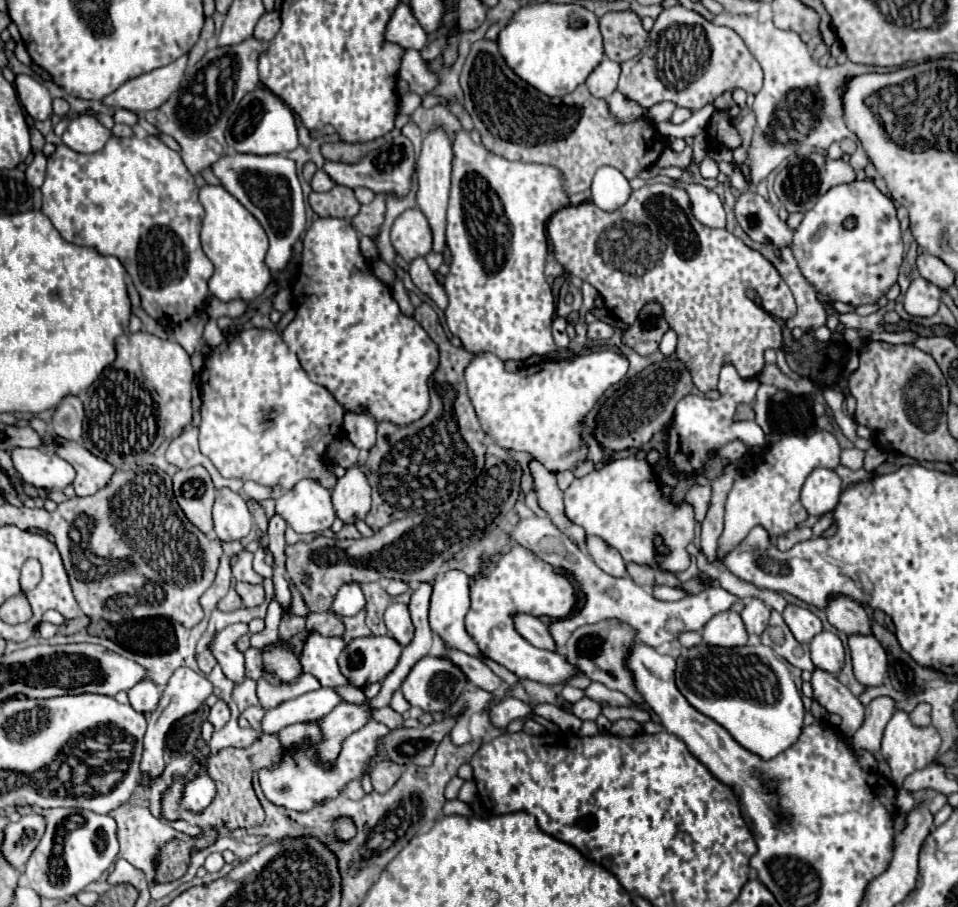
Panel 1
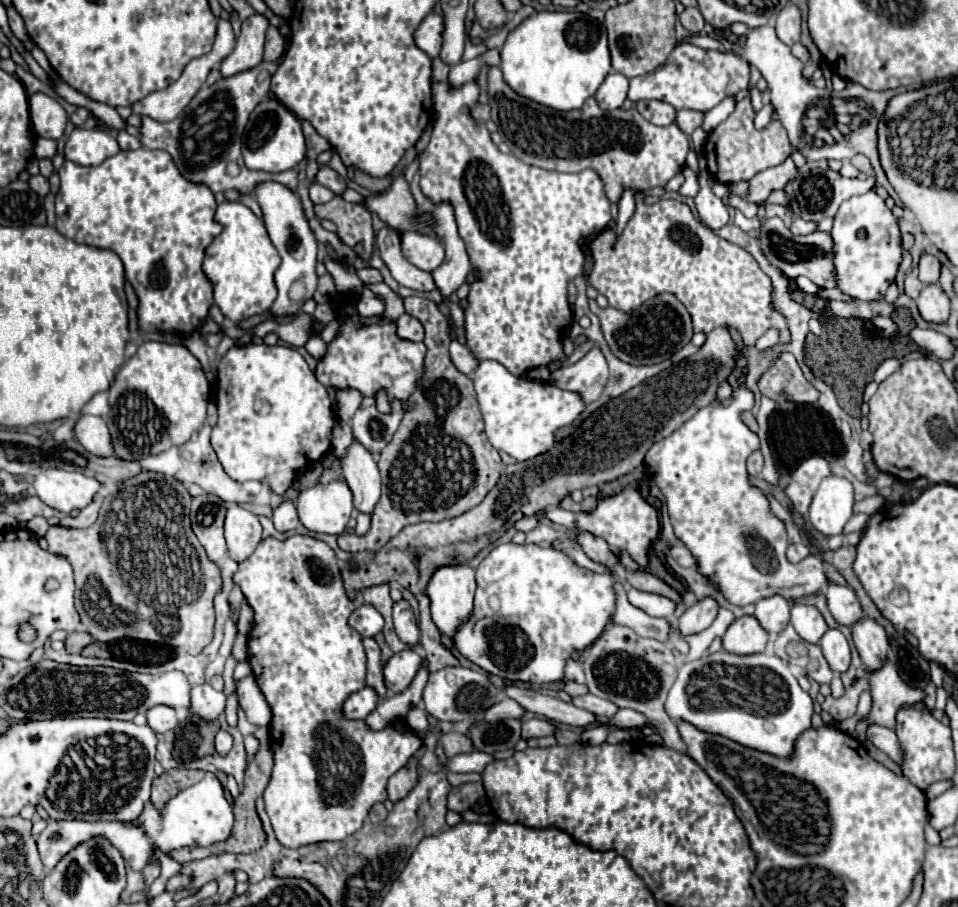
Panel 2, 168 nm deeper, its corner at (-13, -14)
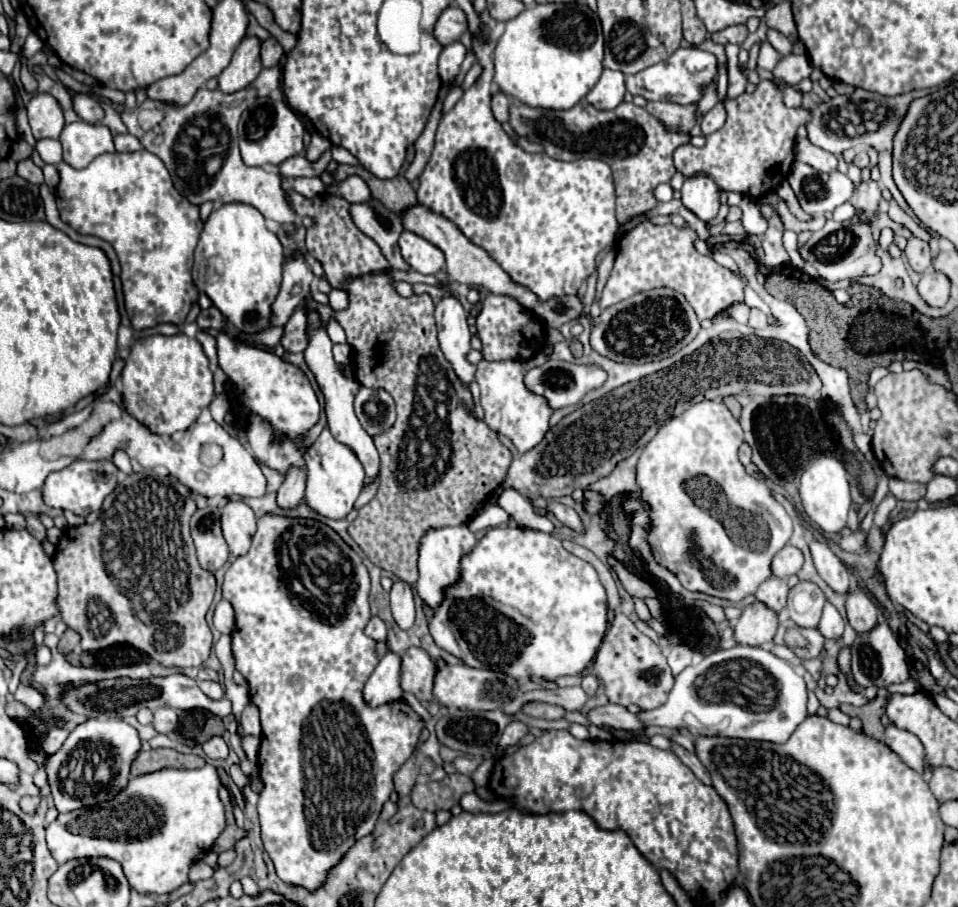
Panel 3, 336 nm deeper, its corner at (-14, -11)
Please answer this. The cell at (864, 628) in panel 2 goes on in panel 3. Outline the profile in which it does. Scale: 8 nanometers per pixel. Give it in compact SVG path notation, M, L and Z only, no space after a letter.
M854 585L846 595L846 613L852 629L860 635L872 631L880 623L878 607L866 597L866 593Z

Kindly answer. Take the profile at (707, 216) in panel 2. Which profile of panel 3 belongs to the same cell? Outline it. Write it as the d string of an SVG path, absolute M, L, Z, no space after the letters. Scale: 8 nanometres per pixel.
M708 177L686 179L682 185L682 203L702 221L712 221L720 209L720 189Z

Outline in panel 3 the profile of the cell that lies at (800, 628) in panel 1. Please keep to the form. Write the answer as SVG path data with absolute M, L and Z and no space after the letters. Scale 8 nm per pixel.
M800 581L788 593L788 613L798 627L816 629L824 607L824 593L818 585Z

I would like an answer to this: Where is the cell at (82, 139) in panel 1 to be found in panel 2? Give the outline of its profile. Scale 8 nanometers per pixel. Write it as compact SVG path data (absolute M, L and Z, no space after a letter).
M75 128L67 140L63 154L67 160L79 164L79 166L97 166L105 158L115 156L119 152L119 144L113 134L91 128Z

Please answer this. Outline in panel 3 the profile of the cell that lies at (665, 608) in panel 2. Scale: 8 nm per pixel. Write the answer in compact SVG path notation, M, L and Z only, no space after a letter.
M492 527L486 531L486 535L478 541L478 545L472 549L472 553L468 553L468 557L464 557L460 581L456 585L452 585L452 589L448 589L444 603L440 605L440 609L434 611L434 617L430 621L430 633L440 649L452 653L454 657L462 659L470 667L502 671L514 679L530 679L530 677L558 679L564 675L580 675L588 667L588 663L594 659L594 655L602 643L602 637L606 633L606 627L608 627L608 597L606 597L606 589L600 583L594 567L590 563L578 559L576 555L568 553L562 547L560 539L556 539L548 533L542 533L542 531L520 529L520 527Z

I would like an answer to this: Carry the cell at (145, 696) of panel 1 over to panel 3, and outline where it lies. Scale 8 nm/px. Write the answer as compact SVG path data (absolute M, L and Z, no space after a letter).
M160 707L154 711L154 719L152 719L152 727L158 731L158 733L170 733L174 731L178 725L178 715L174 709L170 707Z

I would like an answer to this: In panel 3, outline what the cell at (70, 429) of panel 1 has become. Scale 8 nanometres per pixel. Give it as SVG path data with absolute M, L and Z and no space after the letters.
M116 449L114 451L114 455L112 455L112 463L120 469L120 471L124 471L126 475L130 475L132 473L132 465L130 465L130 457L126 455L126 451L122 451L122 449Z

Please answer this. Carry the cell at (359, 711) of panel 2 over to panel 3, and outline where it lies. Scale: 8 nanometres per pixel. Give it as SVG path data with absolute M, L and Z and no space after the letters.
M386 653L376 665L374 673L364 685L364 701L370 707L398 701L402 697L400 689L400 655Z

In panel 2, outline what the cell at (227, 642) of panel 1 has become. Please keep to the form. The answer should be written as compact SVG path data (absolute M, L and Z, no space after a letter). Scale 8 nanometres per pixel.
M249 676L243 682L239 682L237 694L239 694L239 706L243 708L243 712L251 724L267 726L271 722L269 704L261 694L261 690L255 682L255 676Z

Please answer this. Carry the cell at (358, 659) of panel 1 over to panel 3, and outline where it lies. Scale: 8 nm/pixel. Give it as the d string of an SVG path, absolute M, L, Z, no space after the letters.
M410 647L402 653L402 669L400 669L402 691L414 693L420 701L432 701L434 673L436 665L424 649Z

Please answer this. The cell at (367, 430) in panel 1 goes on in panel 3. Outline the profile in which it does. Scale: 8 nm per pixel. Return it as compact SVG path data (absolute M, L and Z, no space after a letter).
M360 387L354 407L360 425L370 437L386 433L396 421L394 399L384 389Z

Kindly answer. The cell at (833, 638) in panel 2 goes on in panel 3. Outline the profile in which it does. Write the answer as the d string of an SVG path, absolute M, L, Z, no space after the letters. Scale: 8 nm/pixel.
M826 603L824 613L822 613L822 619L820 619L820 625L818 625L818 631L828 641L838 641L842 637L842 633L844 633L844 621L842 621L842 617L836 611L834 605Z

